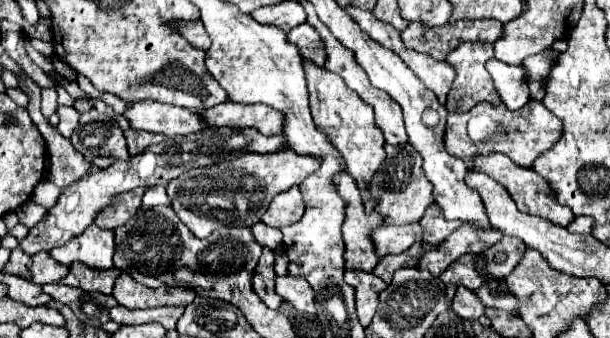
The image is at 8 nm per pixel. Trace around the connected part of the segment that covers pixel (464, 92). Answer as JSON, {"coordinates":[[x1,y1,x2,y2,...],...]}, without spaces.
{"coordinates":[[460,44,446,62,456,70,456,80,452,84,452,96,446,108,450,112,466,112,478,102,490,102,496,106,500,102,492,78,488,76,486,62,494,56,492,44]]}

